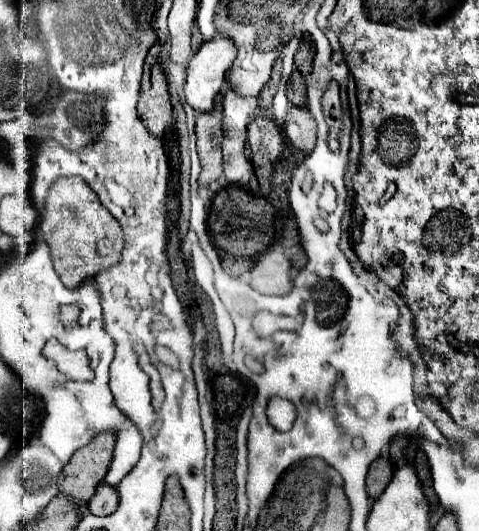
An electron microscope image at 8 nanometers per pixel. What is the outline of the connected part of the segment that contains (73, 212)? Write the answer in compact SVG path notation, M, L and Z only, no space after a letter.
M60 177L52 185L40 219L40 229L50 247L54 267L62 283L70 289L80 287L82 281L118 265L122 259L122 227L98 201L96 193L86 185L86 181L82 181L82 177Z

